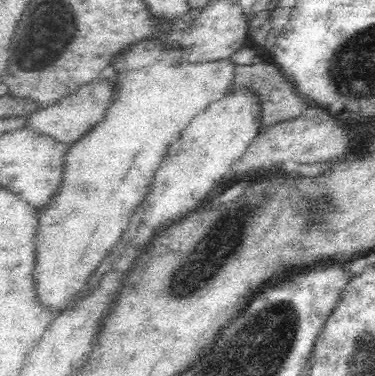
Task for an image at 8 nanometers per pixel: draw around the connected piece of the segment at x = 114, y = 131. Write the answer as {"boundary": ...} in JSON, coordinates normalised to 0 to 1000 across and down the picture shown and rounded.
{"boundary":[[[440,109],[389,112],[389,125],[349,130],[344,138],[304,149],[299,168],[317,189],[309,218],[304,274],[285,290],[283,316],[179,402],[165,508],[149,516],[149,540],[128,545],[107,572],[101,604],[101,705],[96,705],[96,753],[101,785],[117,806],[160,822],[203,774],[216,769],[235,726],[261,705],[267,689],[299,665],[299,652],[325,620],[357,545],[389,513],[405,460],[437,412],[437,386],[469,364],[507,327],[528,295],[555,274],[587,263],[616,231],[627,210],[629,168],[611,152],[536,170],[469,170],[453,144],[437,133]]]}

